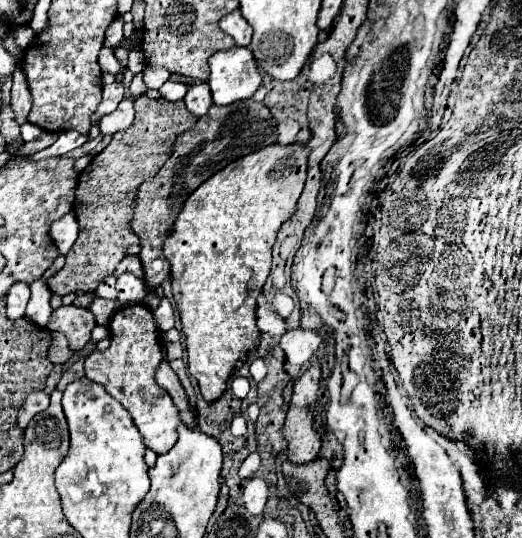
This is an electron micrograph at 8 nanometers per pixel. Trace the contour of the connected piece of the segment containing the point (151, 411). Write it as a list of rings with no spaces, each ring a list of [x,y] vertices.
[[[130,304],[120,306],[110,322],[110,346],[104,352],[92,352],[84,362],[86,376],[108,388],[108,394],[130,412],[144,444],[156,454],[164,454],[176,444],[176,426],[182,422],[170,394],[154,380],[162,360],[164,352],[150,308],[144,304]]]

